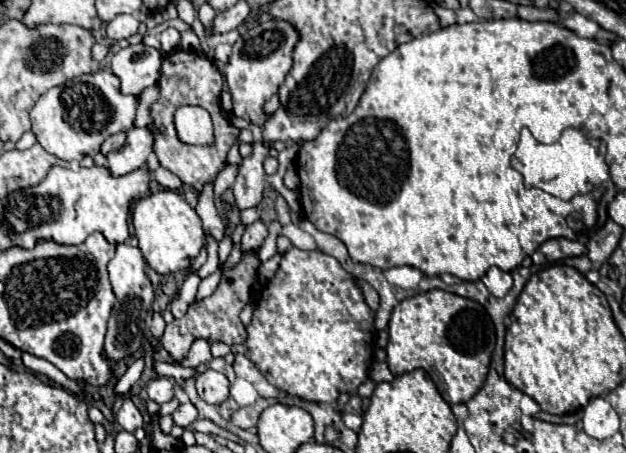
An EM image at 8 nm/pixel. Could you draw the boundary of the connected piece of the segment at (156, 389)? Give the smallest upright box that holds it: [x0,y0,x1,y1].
[147,377,175,403]

